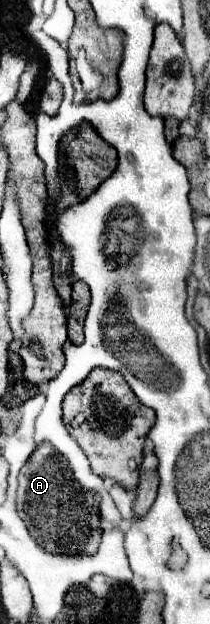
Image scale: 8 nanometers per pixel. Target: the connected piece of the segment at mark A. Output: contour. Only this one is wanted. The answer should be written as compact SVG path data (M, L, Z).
M49 443L39 445L19 473L17 511L27 523L29 533L47 551L93 555L99 549L103 537L99 527L99 495L79 487L67 461Z

